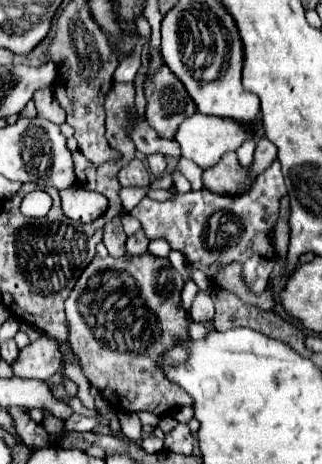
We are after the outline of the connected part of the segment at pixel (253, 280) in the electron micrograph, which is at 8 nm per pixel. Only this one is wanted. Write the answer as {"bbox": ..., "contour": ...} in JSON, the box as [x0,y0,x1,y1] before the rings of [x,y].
{"bbox":[131,161,287,293],"contour":[[[275,161],[257,177],[251,191],[247,191],[243,199],[229,199],[207,189],[183,195],[177,193],[163,203],[145,197],[131,211],[131,215],[141,221],[147,239],[165,239],[171,249],[183,253],[185,259],[195,269],[203,271],[211,281],[219,273],[219,267],[239,261],[243,265],[243,281],[247,283],[247,289],[263,293],[277,261],[275,247],[269,241],[279,217],[279,201],[285,193],[287,189],[281,165]]]}

